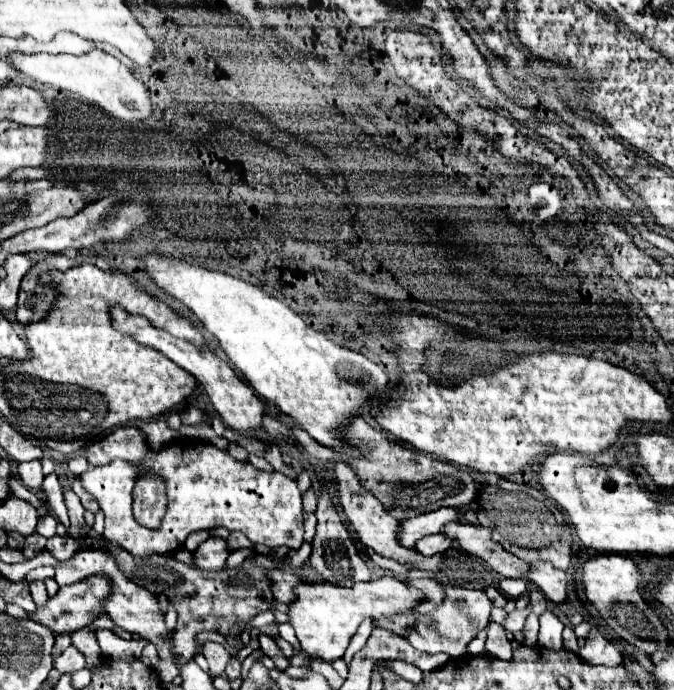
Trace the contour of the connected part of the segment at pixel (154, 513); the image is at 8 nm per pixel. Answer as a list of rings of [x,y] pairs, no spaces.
[[[153,472],[139,474],[133,490],[133,516],[141,526],[157,530],[167,508],[165,480]]]

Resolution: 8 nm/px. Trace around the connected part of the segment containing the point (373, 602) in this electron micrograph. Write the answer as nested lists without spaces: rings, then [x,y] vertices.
[[[389,576],[369,582],[357,582],[351,588],[333,586],[327,582],[301,584],[295,590],[295,596],[297,600],[289,606],[287,616],[301,642],[301,650],[305,650],[311,658],[319,658],[325,662],[335,662],[343,658],[355,630],[365,618],[379,620],[389,614],[401,614],[403,610],[415,610],[415,606],[425,600],[421,590]]]

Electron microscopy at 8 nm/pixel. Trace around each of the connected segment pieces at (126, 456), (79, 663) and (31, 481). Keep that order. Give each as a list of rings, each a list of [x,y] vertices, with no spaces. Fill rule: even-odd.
[[[121,426],[115,432],[99,438],[87,450],[87,460],[91,466],[103,466],[115,458],[129,462],[141,462],[149,450],[145,434],[135,426]]]
[[[69,646],[63,654],[55,658],[55,668],[59,672],[77,672],[85,668],[85,654],[79,652],[75,646]]]
[[[31,460],[31,462],[23,462],[17,466],[17,474],[23,480],[23,484],[31,490],[39,490],[43,486],[43,470],[41,470],[41,462],[39,460]]]

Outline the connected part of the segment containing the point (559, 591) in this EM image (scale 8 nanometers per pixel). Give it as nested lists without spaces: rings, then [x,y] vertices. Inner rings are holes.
[[[533,564],[529,580],[533,580],[553,604],[561,604],[567,598],[567,574],[563,570],[549,564]]]

